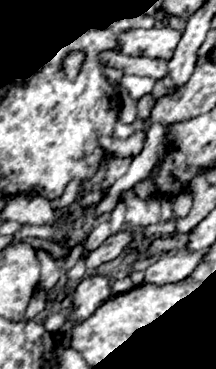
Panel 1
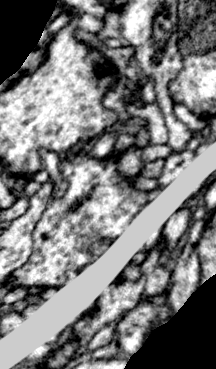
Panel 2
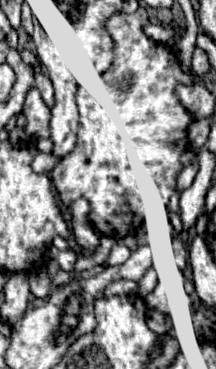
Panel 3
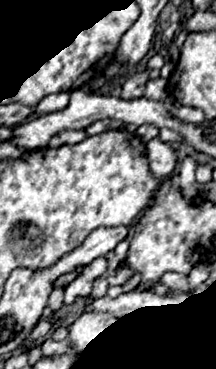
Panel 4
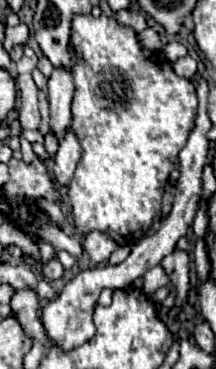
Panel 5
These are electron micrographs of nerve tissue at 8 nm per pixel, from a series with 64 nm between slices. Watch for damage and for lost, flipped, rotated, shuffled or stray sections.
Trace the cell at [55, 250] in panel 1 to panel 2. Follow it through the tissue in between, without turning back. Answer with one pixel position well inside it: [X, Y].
[160, 62]

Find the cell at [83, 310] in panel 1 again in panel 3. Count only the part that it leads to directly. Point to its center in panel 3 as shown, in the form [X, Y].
[210, 288]

